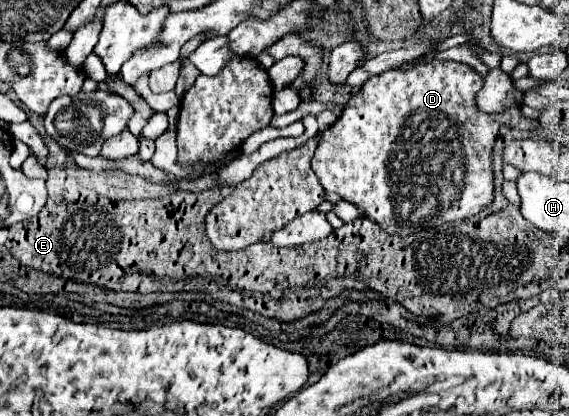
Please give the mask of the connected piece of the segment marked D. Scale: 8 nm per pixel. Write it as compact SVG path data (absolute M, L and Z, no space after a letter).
M435 59L417 63L415 69L393 69L373 75L361 91L351 97L337 123L321 133L321 143L311 161L319 183L325 191L357 205L365 217L379 223L389 235L413 235L427 227L477 215L493 201L491 155L501 125L519 131L541 127L539 121L527 119L519 107L501 113L481 111L475 103L475 95L481 87L483 77L469 65L457 61Z

